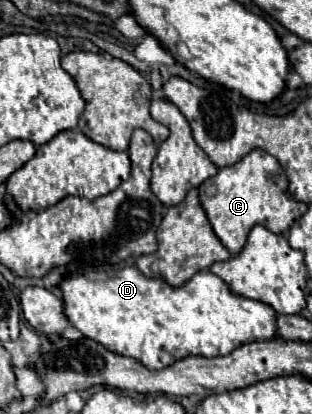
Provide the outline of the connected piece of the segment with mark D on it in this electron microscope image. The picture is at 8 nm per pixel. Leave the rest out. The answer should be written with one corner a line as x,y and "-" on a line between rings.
122,268
112,274
98,274
96,280
90,276
68,276
60,290
64,294
64,314
76,326
86,338
98,340
110,352
136,358
150,370
166,368
186,356
226,356
232,350
236,350
242,344
248,342
262,342
262,340
274,340
276,338
276,312
272,306
248,300
244,296
238,296
226,288
226,284
214,276
210,270
202,270
196,276
192,276
186,284
180,288
168,286
164,280
158,278
146,278
138,268

